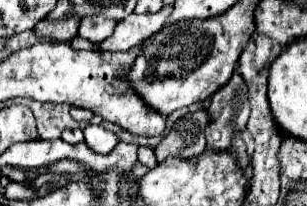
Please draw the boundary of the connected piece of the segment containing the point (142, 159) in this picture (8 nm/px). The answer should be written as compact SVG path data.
M139 147L139 163L145 165L145 167L149 167L149 169L153 169L153 167L157 165L153 149L149 149L149 147Z

